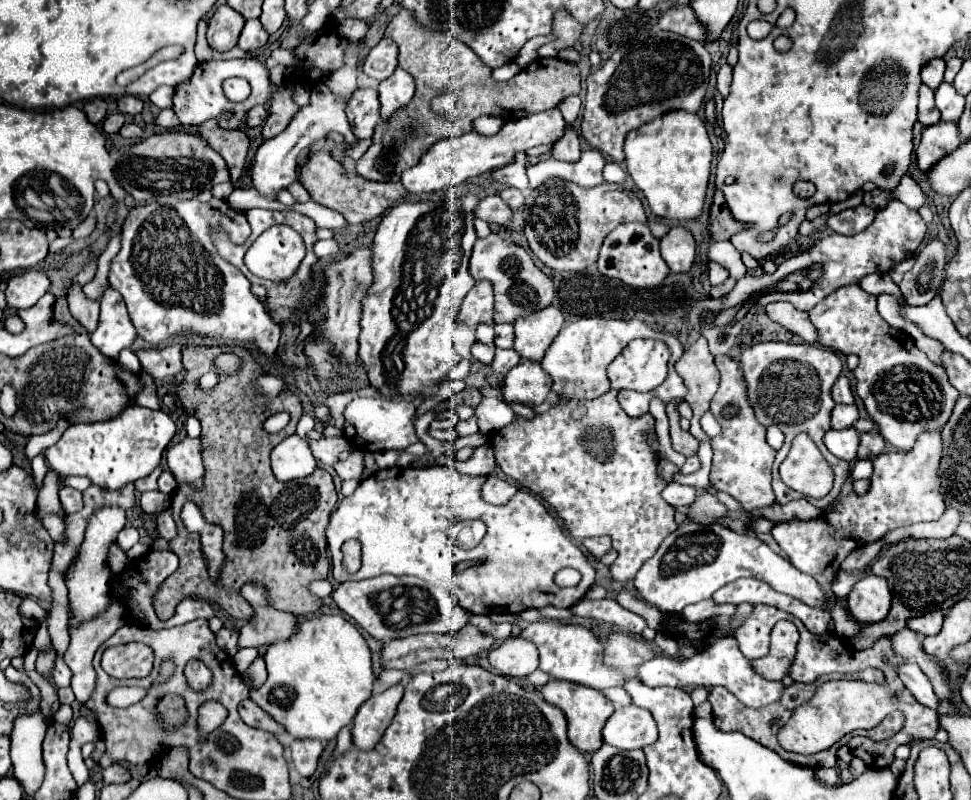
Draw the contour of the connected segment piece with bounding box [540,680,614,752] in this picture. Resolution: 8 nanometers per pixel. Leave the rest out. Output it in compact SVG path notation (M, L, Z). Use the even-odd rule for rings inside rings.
M550 680L548 684L544 684L544 688L540 690L544 700L562 708L562 712L566 714L568 720L568 738L570 742L582 750L582 752L594 752L602 746L602 728L606 724L606 720L612 716L614 712L614 704L610 704L610 700L606 700L606 696L600 690L594 688L586 688L582 684L570 684L570 682L562 682L562 680Z

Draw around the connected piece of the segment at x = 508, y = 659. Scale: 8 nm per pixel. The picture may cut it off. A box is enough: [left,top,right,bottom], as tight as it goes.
[488,636,538,678]

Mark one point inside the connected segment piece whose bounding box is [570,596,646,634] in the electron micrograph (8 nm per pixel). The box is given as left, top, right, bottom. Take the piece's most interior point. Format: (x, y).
(606, 610)

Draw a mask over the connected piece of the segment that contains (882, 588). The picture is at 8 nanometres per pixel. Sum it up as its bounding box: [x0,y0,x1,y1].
[846,574,892,624]

